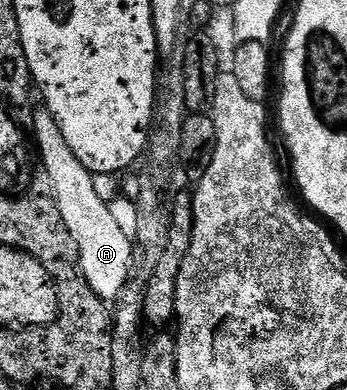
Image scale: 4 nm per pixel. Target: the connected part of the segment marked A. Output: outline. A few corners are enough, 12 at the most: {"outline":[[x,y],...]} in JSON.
{"outline":[[51,112],[31,138],[91,292],[112,303],[133,242]]}

